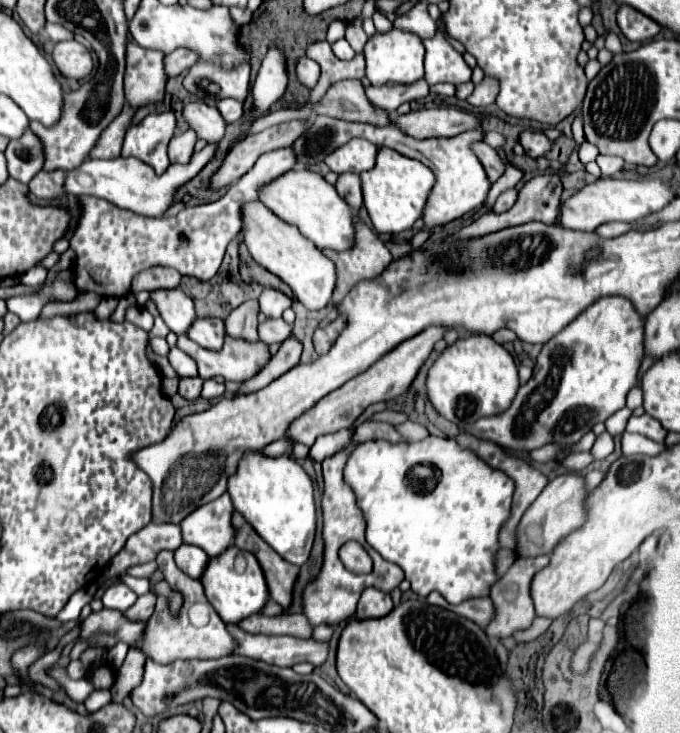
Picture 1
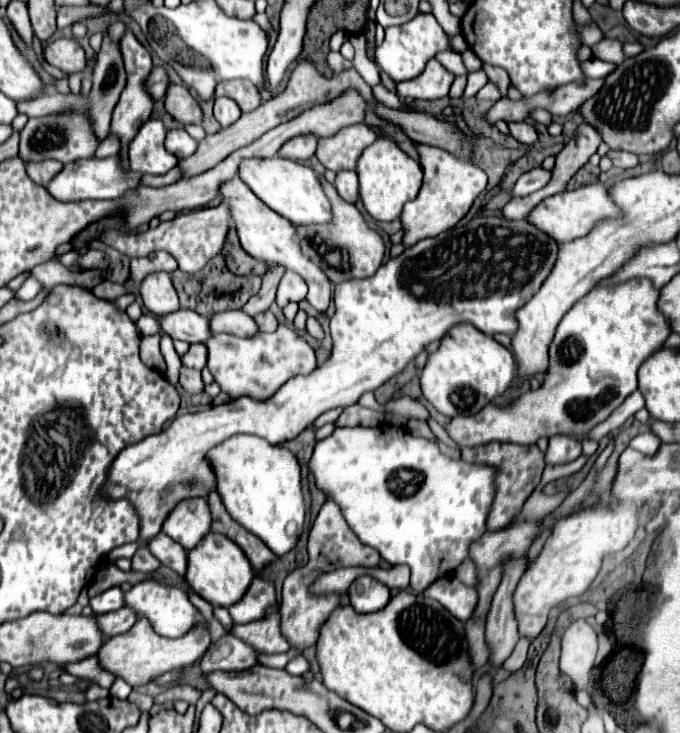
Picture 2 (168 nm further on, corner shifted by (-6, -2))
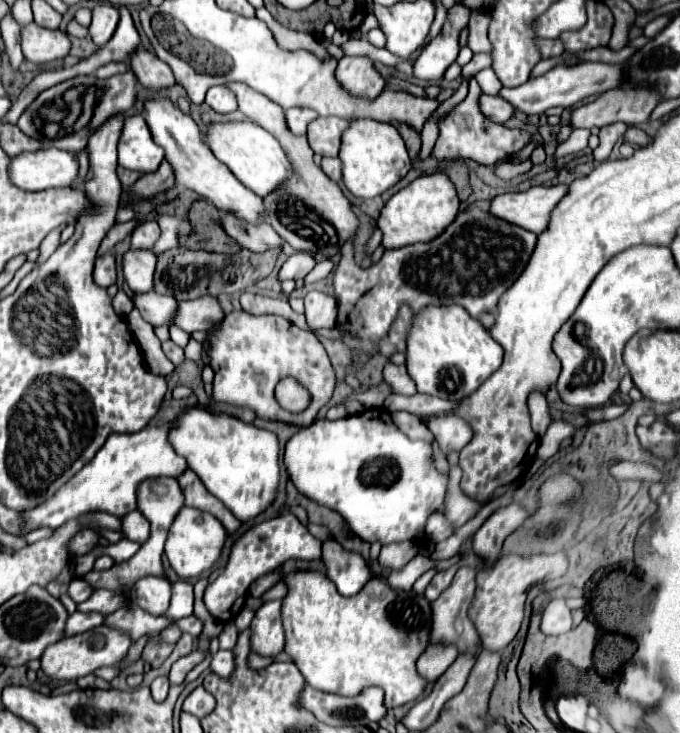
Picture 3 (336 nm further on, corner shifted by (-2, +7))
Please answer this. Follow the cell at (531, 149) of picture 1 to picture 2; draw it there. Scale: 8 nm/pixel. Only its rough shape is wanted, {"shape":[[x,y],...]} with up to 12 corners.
{"shape":[[512,122],[512,136],[520,144],[532,146],[538,142],[534,126]]}

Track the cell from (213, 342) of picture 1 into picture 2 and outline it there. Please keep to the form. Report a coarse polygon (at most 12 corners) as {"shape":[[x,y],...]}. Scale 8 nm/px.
{"shape":[[192,310],[160,318],[172,340],[204,344],[208,318]]}

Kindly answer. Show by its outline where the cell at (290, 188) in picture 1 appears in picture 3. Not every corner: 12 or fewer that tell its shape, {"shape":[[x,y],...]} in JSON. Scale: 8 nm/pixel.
{"shape":[[252,121],[206,129],[212,153],[264,197],[292,167],[280,143]]}

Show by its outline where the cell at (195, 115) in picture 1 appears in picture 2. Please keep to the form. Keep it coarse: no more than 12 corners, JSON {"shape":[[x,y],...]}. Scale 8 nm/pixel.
{"shape":[[170,84],[166,110],[182,124],[202,124],[202,108],[184,86]]}

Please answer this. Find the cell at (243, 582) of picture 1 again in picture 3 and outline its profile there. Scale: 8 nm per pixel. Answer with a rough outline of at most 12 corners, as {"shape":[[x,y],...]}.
{"shape":[[194,507],[172,521],[164,553],[182,579],[214,569],[220,521]]}

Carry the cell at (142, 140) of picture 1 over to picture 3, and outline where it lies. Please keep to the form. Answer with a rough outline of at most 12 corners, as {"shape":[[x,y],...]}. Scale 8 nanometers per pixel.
{"shape":[[142,115],[126,117],[118,165],[140,173],[160,167],[164,149]]}

